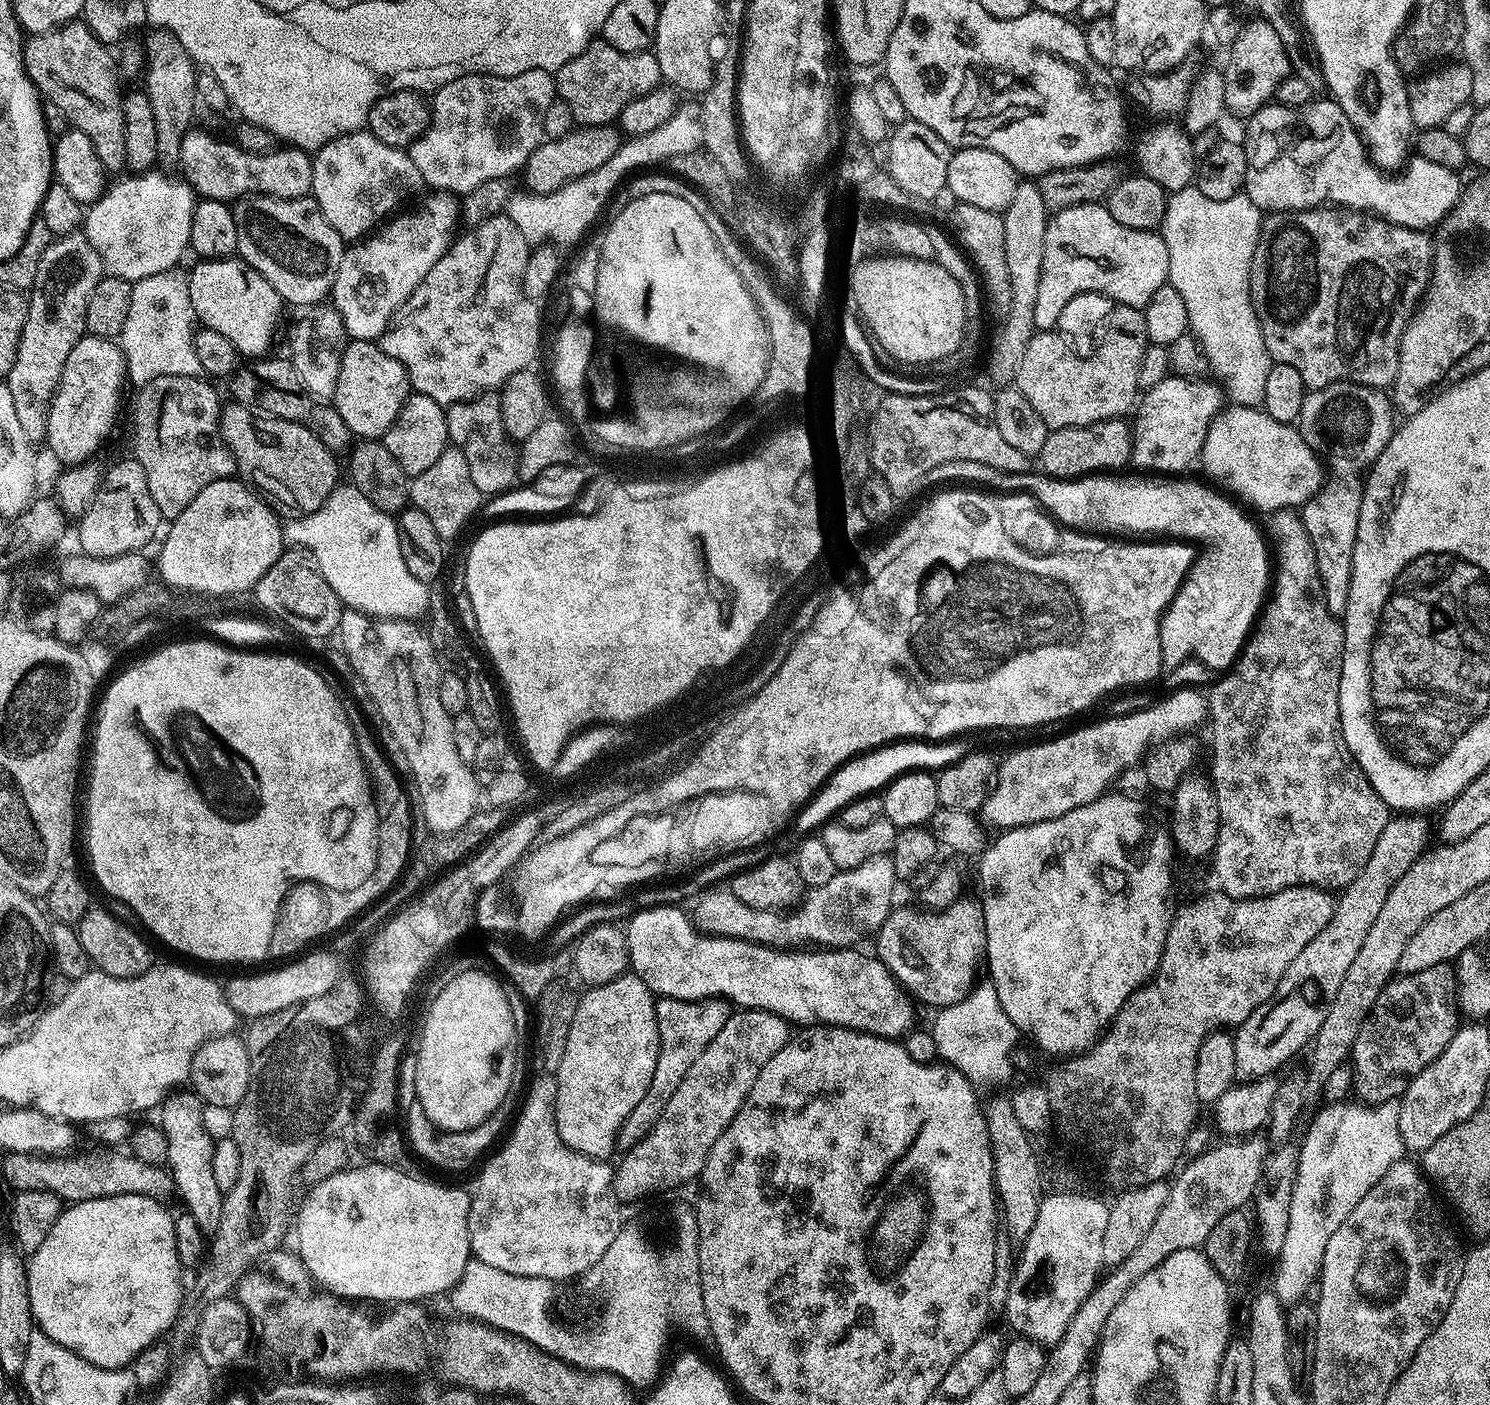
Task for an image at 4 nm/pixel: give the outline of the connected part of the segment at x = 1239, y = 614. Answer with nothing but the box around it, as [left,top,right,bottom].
[930,460,1270,674]

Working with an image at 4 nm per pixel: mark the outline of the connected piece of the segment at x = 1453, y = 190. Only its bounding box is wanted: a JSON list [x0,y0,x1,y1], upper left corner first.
[1242,98,1462,230]

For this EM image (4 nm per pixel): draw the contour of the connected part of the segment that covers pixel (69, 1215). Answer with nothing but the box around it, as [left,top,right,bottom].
[27,1194,182,1369]

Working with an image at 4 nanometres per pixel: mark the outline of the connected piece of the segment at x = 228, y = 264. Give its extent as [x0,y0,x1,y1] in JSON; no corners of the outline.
[187,260,286,358]

